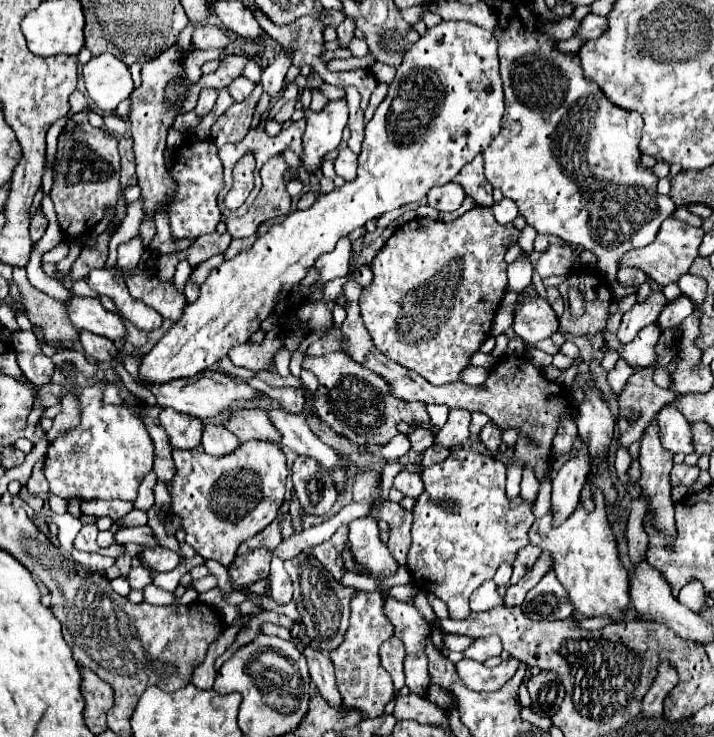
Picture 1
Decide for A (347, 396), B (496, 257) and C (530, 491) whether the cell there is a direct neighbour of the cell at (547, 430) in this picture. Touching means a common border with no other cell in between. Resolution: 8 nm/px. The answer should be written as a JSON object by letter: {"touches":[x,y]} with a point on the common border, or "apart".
{"A":{"touches":[382,378]},"B":{"touches":[391,358]},"C":{"touches":[532,471]}}

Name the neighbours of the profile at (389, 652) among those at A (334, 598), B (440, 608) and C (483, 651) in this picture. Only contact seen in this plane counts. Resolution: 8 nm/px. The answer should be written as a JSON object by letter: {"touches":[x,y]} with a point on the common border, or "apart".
{"A":"apart","B":"apart","C":"apart"}

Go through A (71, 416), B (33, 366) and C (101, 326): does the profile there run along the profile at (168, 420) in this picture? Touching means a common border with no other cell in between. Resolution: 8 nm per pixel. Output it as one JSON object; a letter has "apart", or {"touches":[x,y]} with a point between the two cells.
{"A":"apart","B":"apart","C":"apart"}

